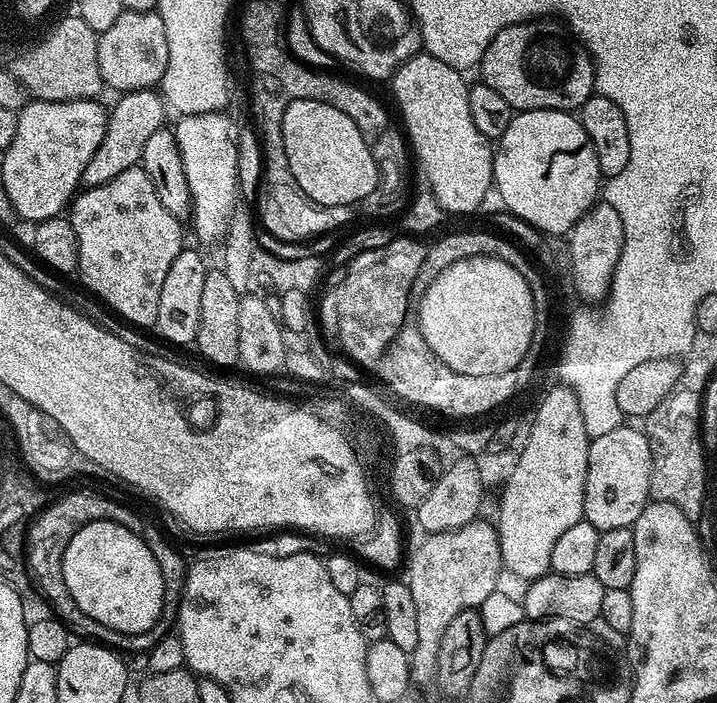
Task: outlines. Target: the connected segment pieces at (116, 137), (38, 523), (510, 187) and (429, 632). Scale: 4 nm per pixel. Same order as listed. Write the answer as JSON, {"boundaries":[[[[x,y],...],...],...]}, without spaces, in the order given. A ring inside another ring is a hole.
{"boundaries":[[[[143,88],[125,92],[117,100],[120,101],[108,112],[106,134],[102,138],[98,150],[94,150],[94,158],[90,158],[90,162],[86,162],[86,170],[82,170],[80,182],[84,188],[102,186],[106,182],[110,182],[110,178],[122,174],[122,170],[137,167],[142,158],[142,150],[146,150],[148,139],[158,129],[165,127],[166,105],[163,95],[159,91]]],[[[80,488],[77,492],[68,492],[65,496],[60,496],[45,504],[43,508],[31,517],[24,534],[24,563],[28,565],[28,574],[37,592],[44,596],[45,602],[52,608],[53,613],[68,625],[77,637],[87,638],[89,641],[104,645],[105,648],[113,649],[121,654],[128,652],[147,653],[163,636],[169,635],[168,628],[177,623],[180,615],[180,595],[184,592],[184,579],[188,577],[188,564],[180,557],[180,552],[163,536],[156,532],[150,536],[150,547],[154,558],[160,563],[162,578],[164,579],[164,612],[160,616],[159,622],[150,630],[142,634],[122,634],[118,630],[110,630],[94,618],[82,614],[78,610],[78,602],[70,598],[70,590],[66,590],[66,578],[62,578],[62,558],[66,554],[66,546],[70,546],[70,538],[82,530],[90,522],[101,519],[106,513],[107,519],[118,522],[126,526],[131,532],[140,532],[140,516],[136,512],[131,512],[128,508],[123,508],[116,500],[111,500],[108,496],[103,496],[100,492],[95,492],[92,488]]],[[[534,110],[513,115],[506,134],[495,145],[492,178],[495,191],[500,191],[500,200],[504,203],[501,205],[552,238],[571,232],[589,208],[597,203],[602,192],[602,177],[592,140],[571,112]]],[[[477,518],[460,528],[447,528],[444,532],[433,532],[407,557],[410,595],[418,610],[418,646],[410,654],[410,678],[412,684],[431,685],[438,674],[438,652],[442,636],[456,615],[468,609],[479,609],[486,598],[496,591],[499,572],[500,536],[487,519]]]]}

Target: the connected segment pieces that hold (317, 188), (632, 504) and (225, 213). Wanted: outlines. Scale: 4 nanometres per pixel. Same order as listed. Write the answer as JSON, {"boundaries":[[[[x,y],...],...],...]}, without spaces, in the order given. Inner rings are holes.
{"boundaries":[[[[295,100],[286,106],[280,123],[280,133],[284,139],[284,153],[288,159],[288,168],[298,182],[298,186],[315,204],[323,208],[353,204],[364,198],[375,188],[378,182],[376,162],[372,157],[369,144],[362,140],[359,128],[341,110],[321,100]]],[[[621,426],[610,434],[591,437],[588,446],[588,469],[584,487],[584,519],[600,532],[631,528],[632,523],[650,503],[652,455],[650,442],[639,427]]],[[[211,112],[180,116],[172,128],[190,188],[190,221],[202,242],[217,243],[227,235],[230,214],[238,202],[238,126],[228,115],[226,112]]]]}

